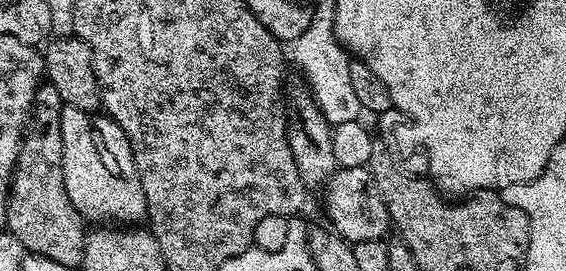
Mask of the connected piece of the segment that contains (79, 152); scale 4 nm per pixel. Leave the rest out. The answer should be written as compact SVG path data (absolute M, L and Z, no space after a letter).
M65 106L62 114L62 178L66 182L66 194L74 202L74 210L85 221L99 222L101 225L136 226L148 215L146 194L142 194L142 182L134 162L134 154L122 126L112 121L112 117L99 111L87 112Z

